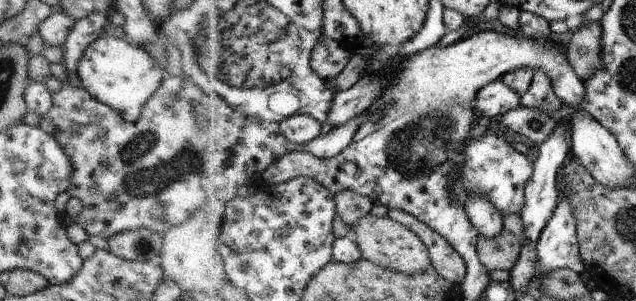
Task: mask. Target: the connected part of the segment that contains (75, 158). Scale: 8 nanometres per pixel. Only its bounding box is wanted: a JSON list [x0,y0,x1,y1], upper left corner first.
[40,75,365,240]

